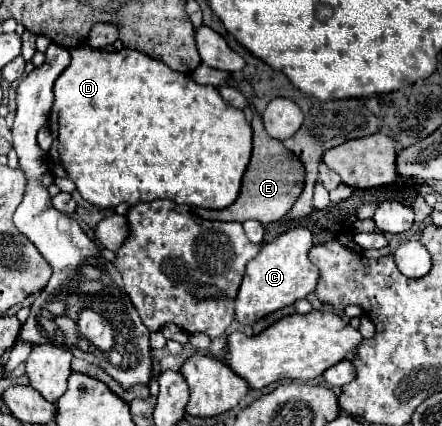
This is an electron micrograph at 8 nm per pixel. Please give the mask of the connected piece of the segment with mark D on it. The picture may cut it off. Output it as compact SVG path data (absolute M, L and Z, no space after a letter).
M82 45L82 47L72 49L70 53L72 53L72 63L62 71L62 75L54 83L56 99L54 99L48 125L56 139L56 151L62 161L64 171L68 173L68 179L76 183L76 189L88 203L98 205L98 207L116 207L118 203L138 205L138 203L148 203L154 199L170 199L174 203L182 203L182 205L186 203L192 207L224 209L236 201L240 193L240 185L242 185L242 175L252 155L252 127L244 119L244 113L240 109L232 109L232 105L228 105L214 87L198 85L190 75L172 71L168 65L160 63L158 59L142 55L134 49L122 49L116 53L108 53L108 51L94 51L94 49L88 49L88 45Z

